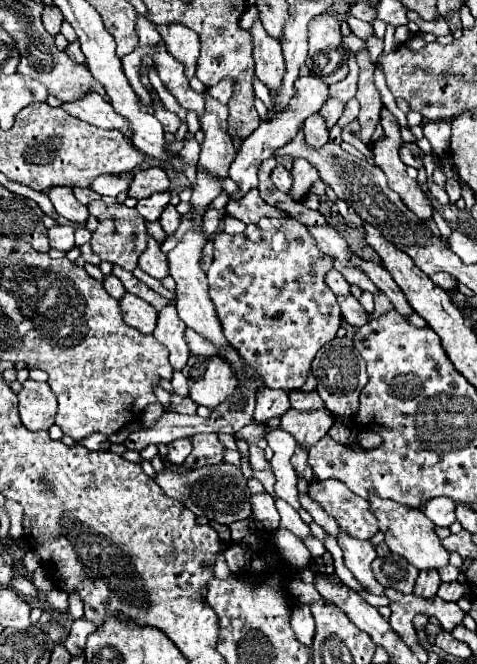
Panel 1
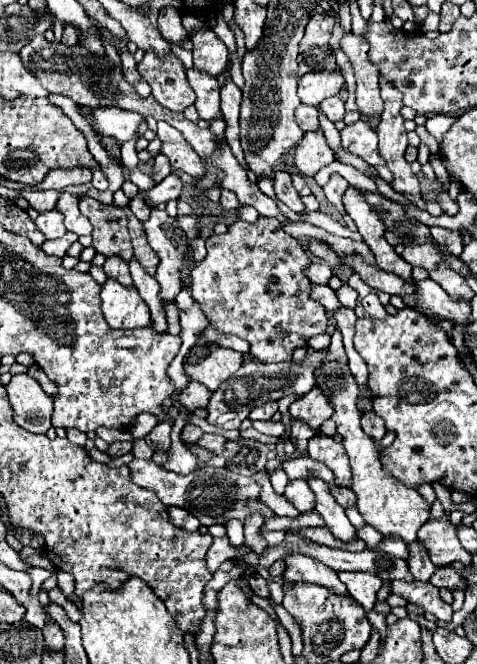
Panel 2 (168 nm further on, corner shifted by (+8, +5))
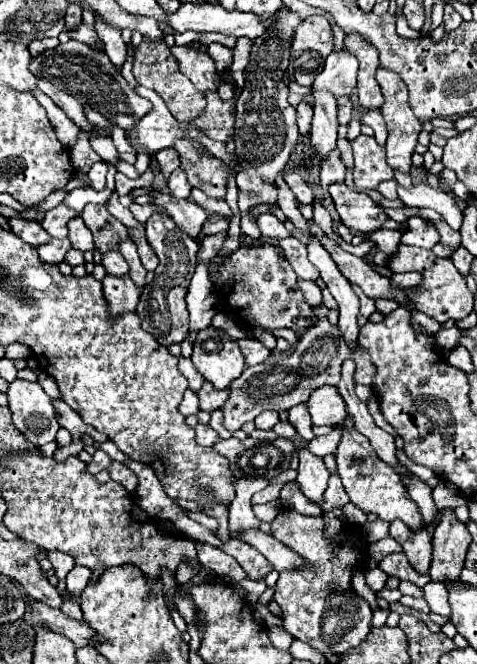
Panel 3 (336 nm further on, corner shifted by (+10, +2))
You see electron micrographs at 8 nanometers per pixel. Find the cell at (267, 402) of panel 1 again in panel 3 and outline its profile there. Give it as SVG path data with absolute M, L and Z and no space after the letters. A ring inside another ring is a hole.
M263 411L263 413L255 419L255 427L257 427L257 429L271 429L277 421L279 421L279 415L277 415L275 411Z

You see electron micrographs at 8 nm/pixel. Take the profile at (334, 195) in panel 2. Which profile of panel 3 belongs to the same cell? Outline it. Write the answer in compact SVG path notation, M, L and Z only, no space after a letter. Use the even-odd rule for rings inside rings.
M337 151L329 153L329 161L325 161L325 169L321 169L321 187L327 191L333 183L345 181L345 165L339 159Z

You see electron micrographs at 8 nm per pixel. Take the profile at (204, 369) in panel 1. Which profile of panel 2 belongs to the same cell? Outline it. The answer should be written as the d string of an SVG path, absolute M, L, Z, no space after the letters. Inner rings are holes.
M209 342L209 346L195 344L185 358L185 374L215 392L221 382L239 370L241 364L243 354L235 350L215 346L215 342Z

